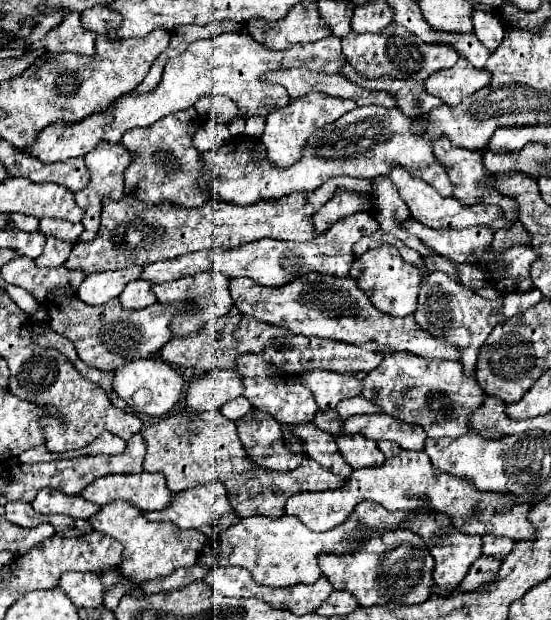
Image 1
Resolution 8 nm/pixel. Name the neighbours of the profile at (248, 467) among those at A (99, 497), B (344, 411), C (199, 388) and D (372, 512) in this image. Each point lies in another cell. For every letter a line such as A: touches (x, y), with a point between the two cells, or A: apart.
A: touches (165, 479)
B: apart
C: touches (202, 410)
D: touches (262, 514)

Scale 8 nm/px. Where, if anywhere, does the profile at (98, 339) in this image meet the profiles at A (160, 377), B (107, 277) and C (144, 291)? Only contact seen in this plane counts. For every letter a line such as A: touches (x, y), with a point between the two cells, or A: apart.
A: touches (133, 359)
B: touches (95, 304)
C: touches (134, 309)

